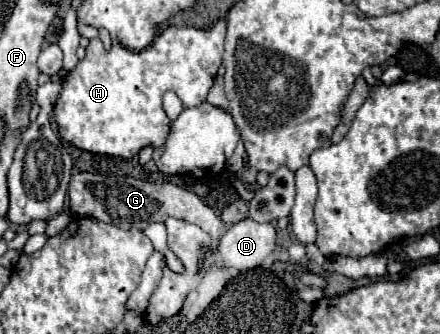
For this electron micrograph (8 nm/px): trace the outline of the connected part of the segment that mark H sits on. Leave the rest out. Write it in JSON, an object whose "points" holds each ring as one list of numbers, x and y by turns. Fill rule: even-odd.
{"points":[[223,20,209,30,167,26,157,34,153,44,141,52,127,50,117,42,105,52,101,40,93,38,87,46,87,56,75,66,53,106,59,136,81,150,121,156,125,160,137,156,145,146,159,148,169,134,163,94,169,90,175,92,181,98,183,108,205,102,217,68,221,66,223,40]]}

